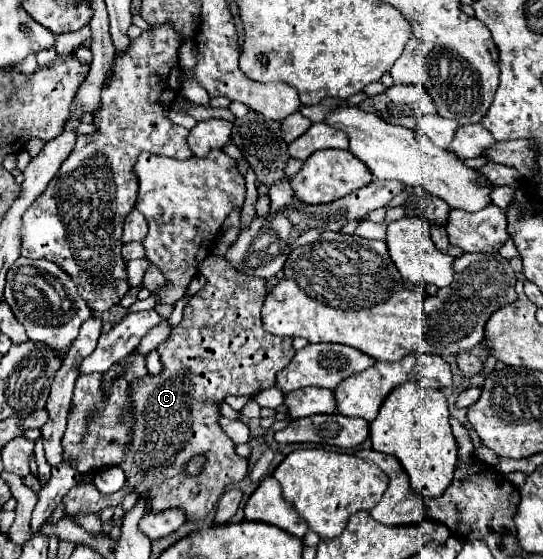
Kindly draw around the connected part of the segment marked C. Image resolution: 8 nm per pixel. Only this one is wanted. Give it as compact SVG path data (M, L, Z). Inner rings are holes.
M208 256L198 266L200 274L208 278L208 284L190 298L190 302L184 308L182 322L172 330L172 336L164 344L160 344L158 354L164 362L164 372L158 376L144 376L142 380L136 380L132 384L132 402L134 402L134 438L128 448L128 480L126 486L112 494L104 496L98 492L94 482L80 482L68 496L64 496L64 506L68 516L74 516L78 512L100 512L108 506L118 506L122 498L130 492L150 492L152 496L152 512L168 510L168 508L182 508L186 512L188 520L200 520L204 518L218 498L232 486L238 484L248 474L248 460L240 458L234 452L234 442L222 432L218 426L218 402L228 395L246 396L258 394L266 388L272 388L276 382L276 372L282 370L294 356L292 338L280 338L262 328L260 322L260 308L266 298L266 280L258 276L244 276L244 272L232 272L228 268L228 260L224 256ZM204 454L208 462L204 464L204 470L200 476L184 476L182 468L184 464L196 456Z

